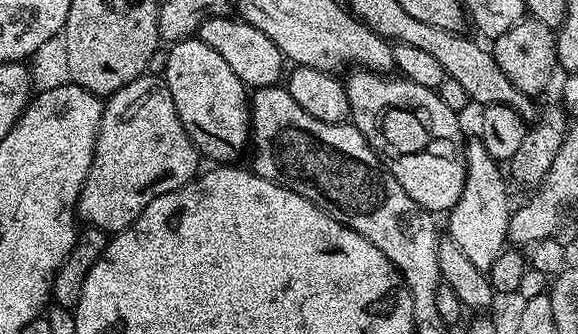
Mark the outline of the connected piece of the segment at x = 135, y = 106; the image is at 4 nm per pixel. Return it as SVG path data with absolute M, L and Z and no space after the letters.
M152 76L134 79L107 98L88 178L80 192L79 220L109 235L130 227L158 195L182 187L202 169L201 155L178 119L168 84L163 76Z

